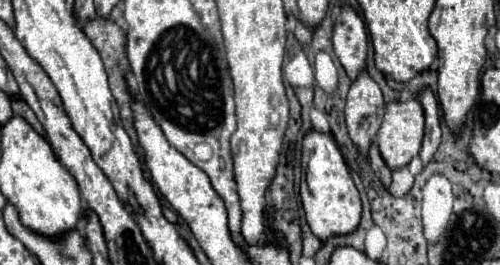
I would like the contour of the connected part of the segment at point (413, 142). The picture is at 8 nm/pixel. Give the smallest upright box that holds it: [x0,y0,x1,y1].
[376,99,424,169]

